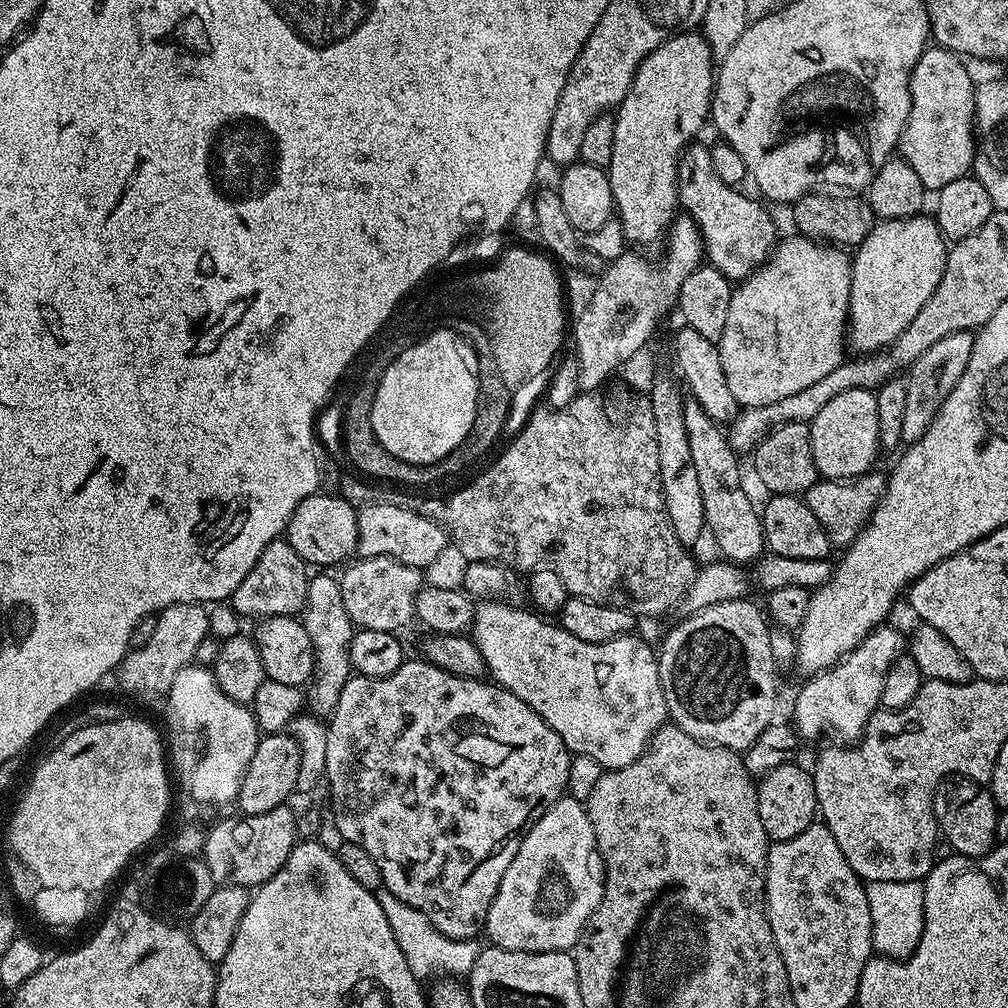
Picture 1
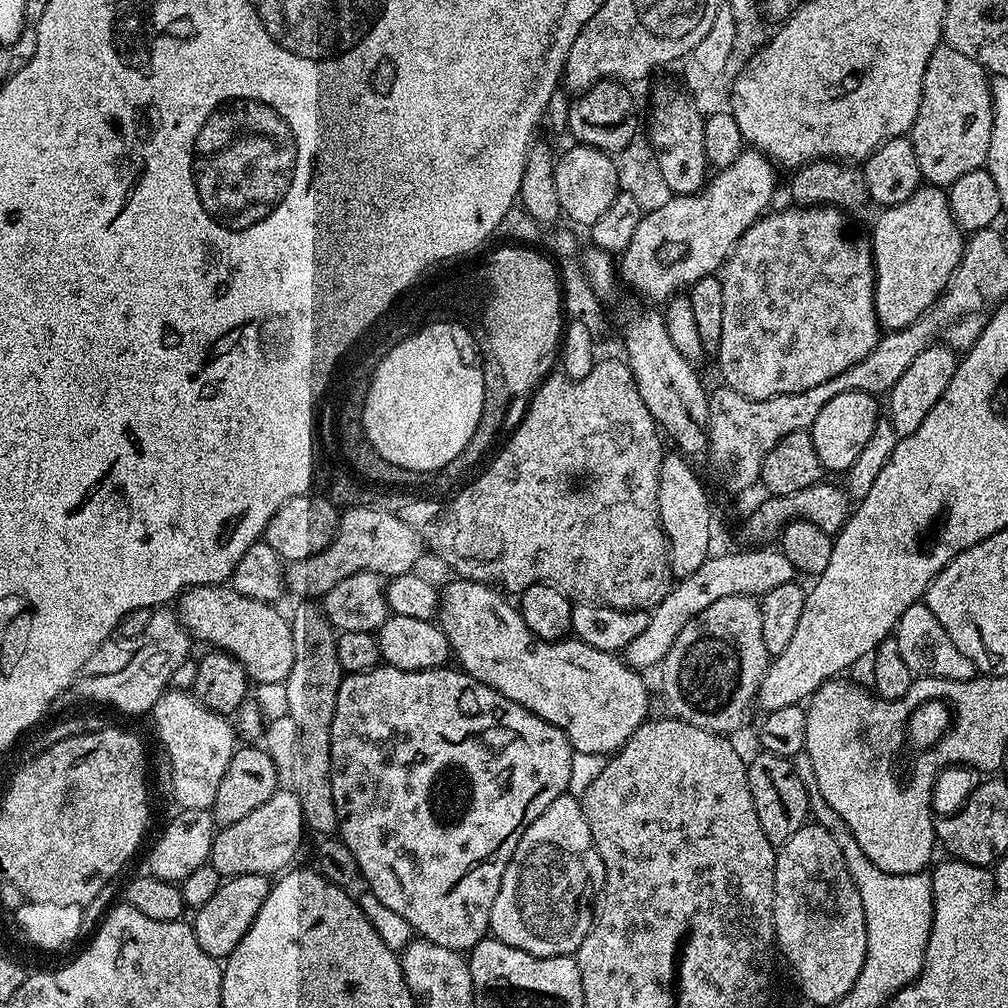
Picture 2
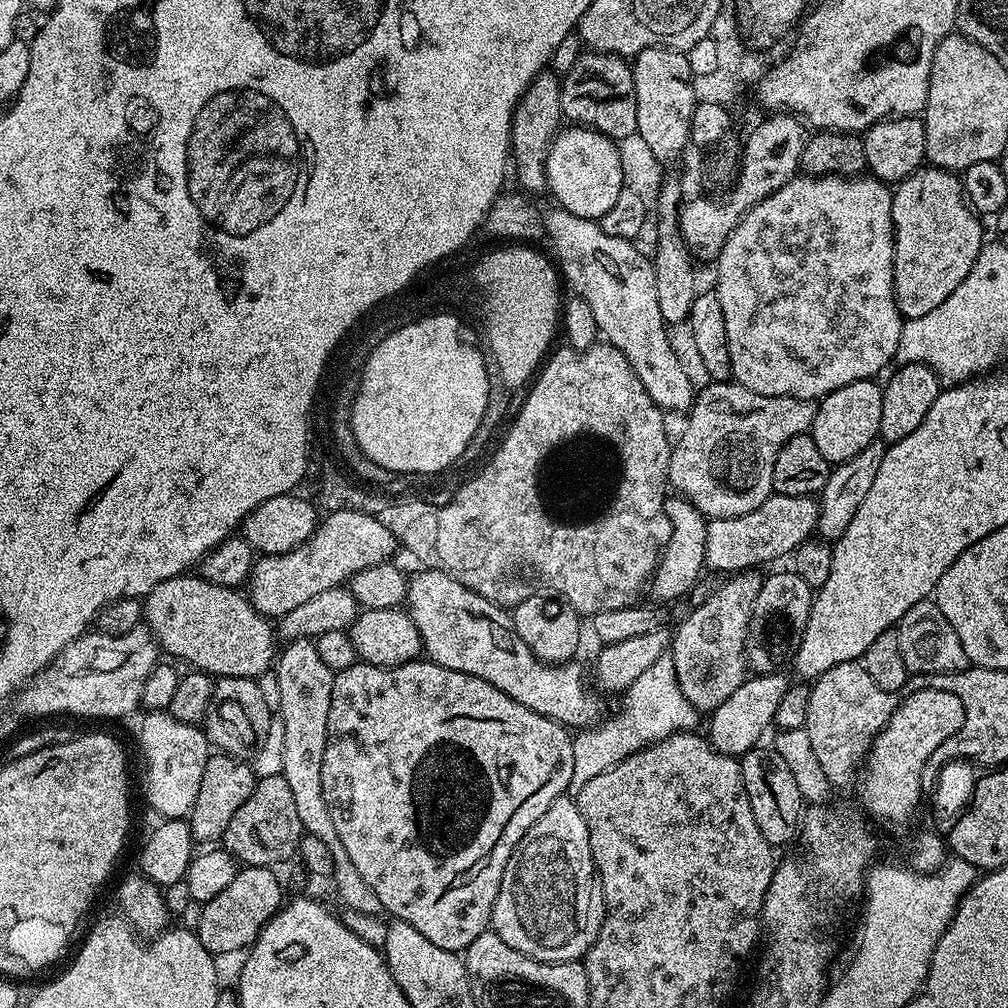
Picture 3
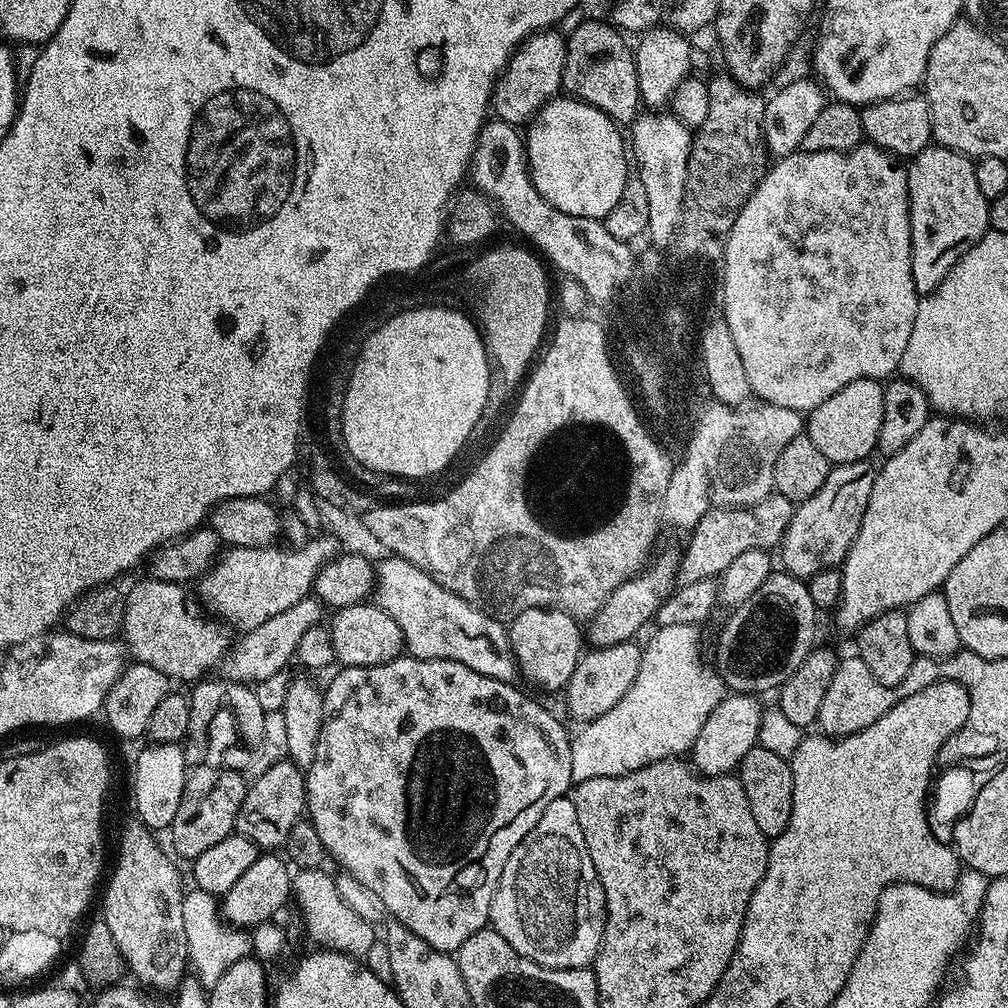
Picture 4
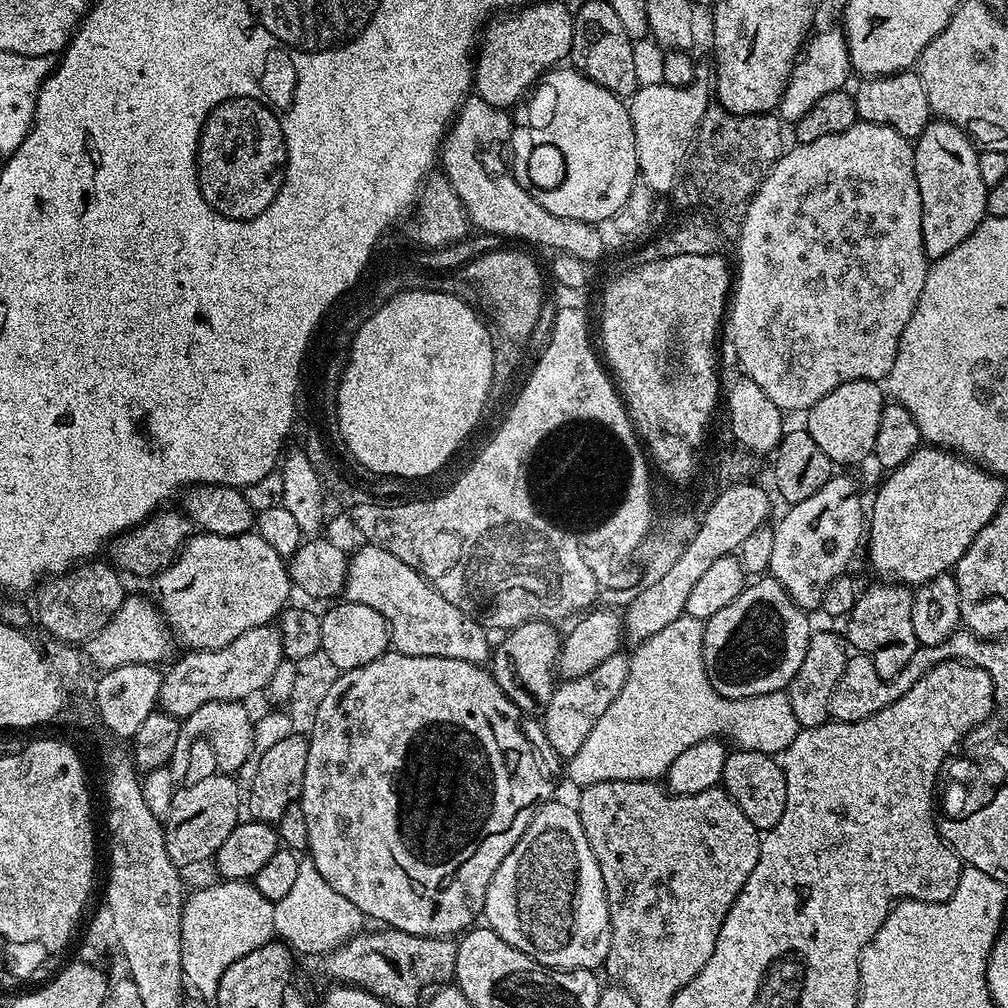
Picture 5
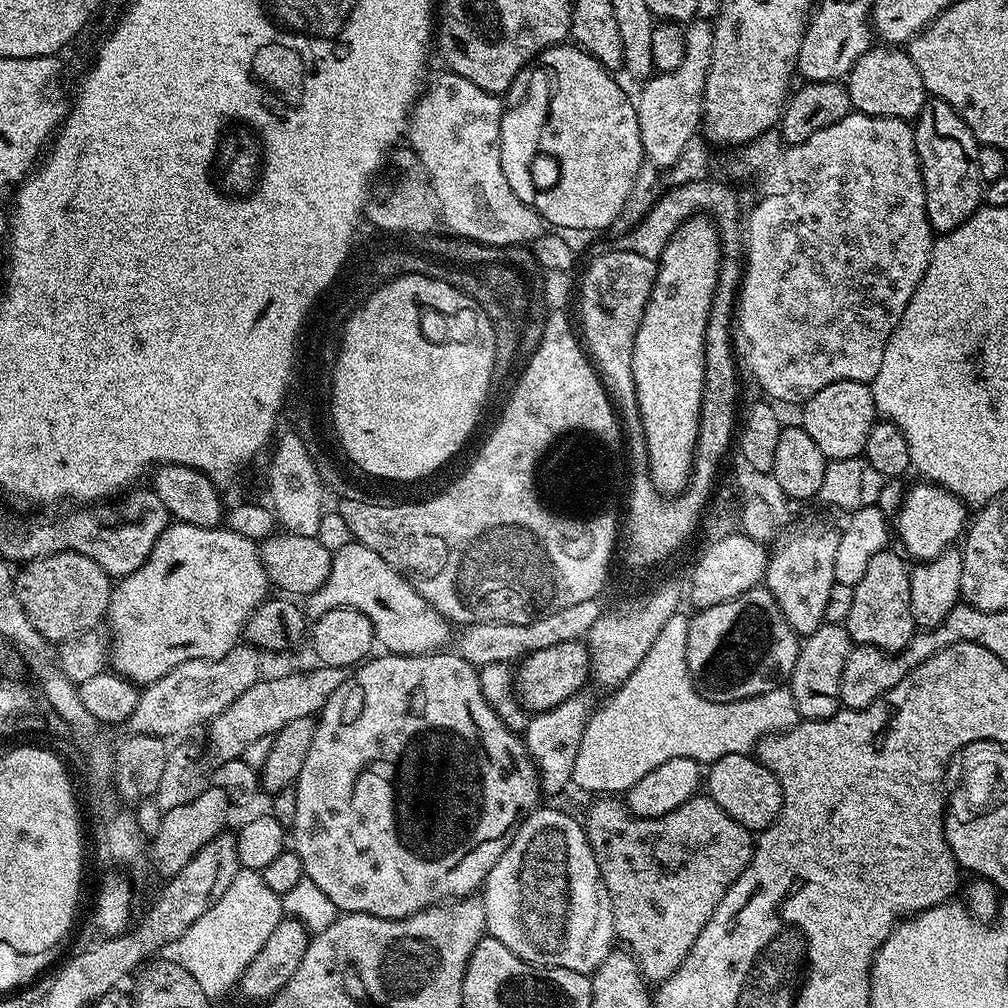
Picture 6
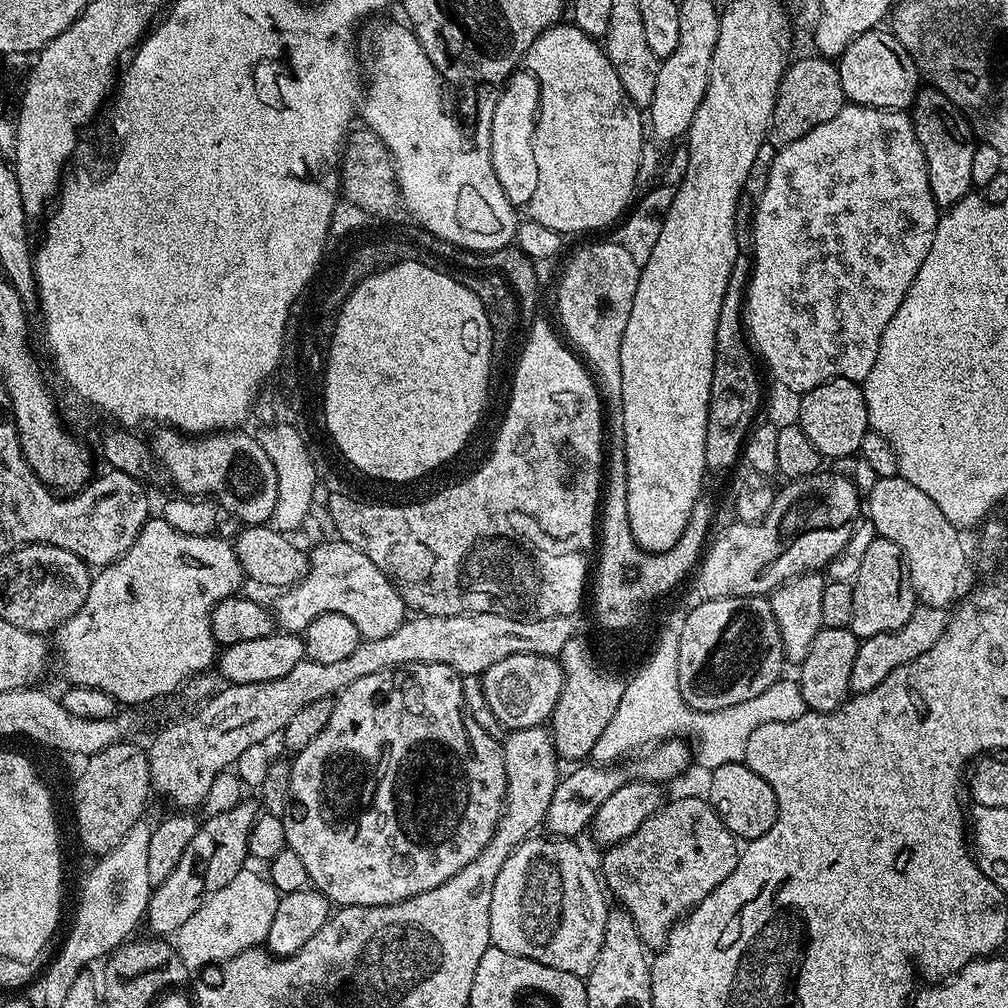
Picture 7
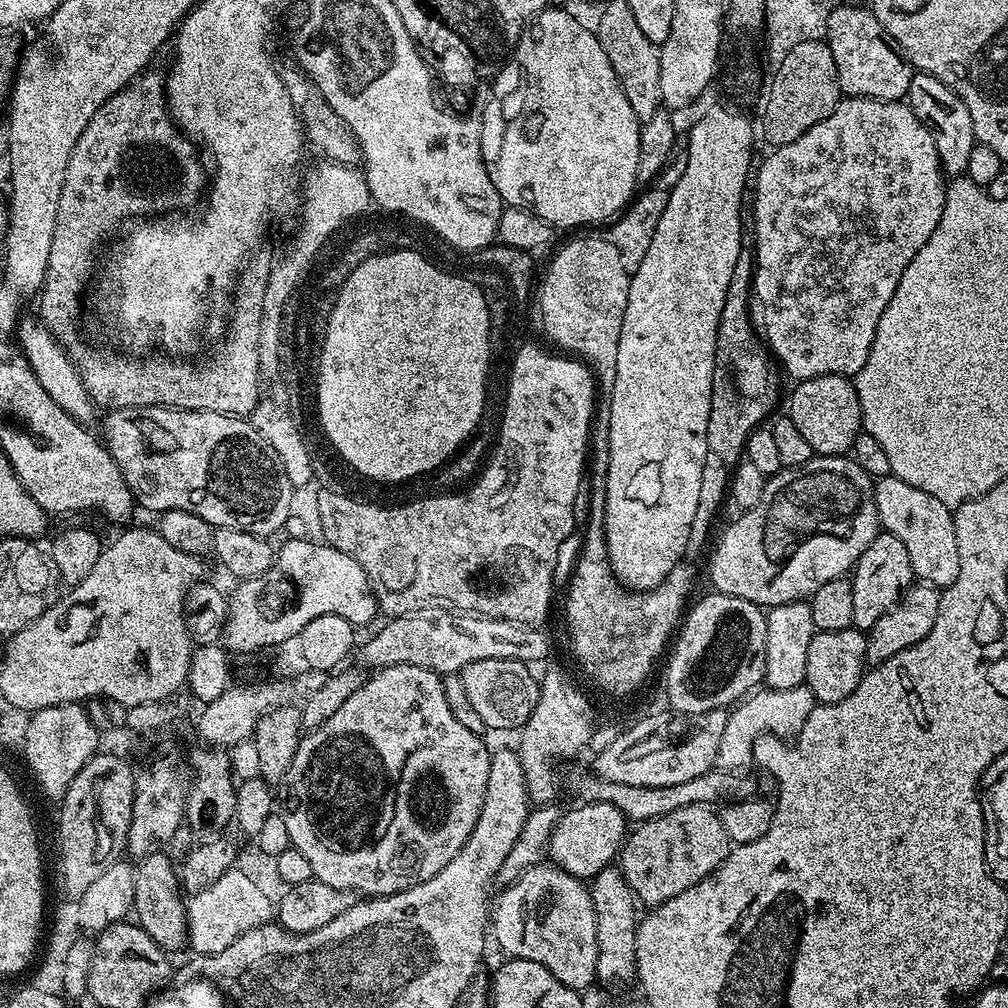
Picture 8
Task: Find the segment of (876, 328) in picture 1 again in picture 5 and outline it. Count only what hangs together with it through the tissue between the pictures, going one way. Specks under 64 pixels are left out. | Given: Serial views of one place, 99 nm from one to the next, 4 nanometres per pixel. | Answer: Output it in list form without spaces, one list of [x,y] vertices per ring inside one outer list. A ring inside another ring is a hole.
[[[929,119],[922,134],[914,140],[914,174],[918,178],[918,194],[922,194],[922,242],[929,261],[950,254],[958,242],[966,242],[970,234],[988,216],[986,198],[989,188],[982,182],[978,171],[978,148],[971,136],[948,120]]]

